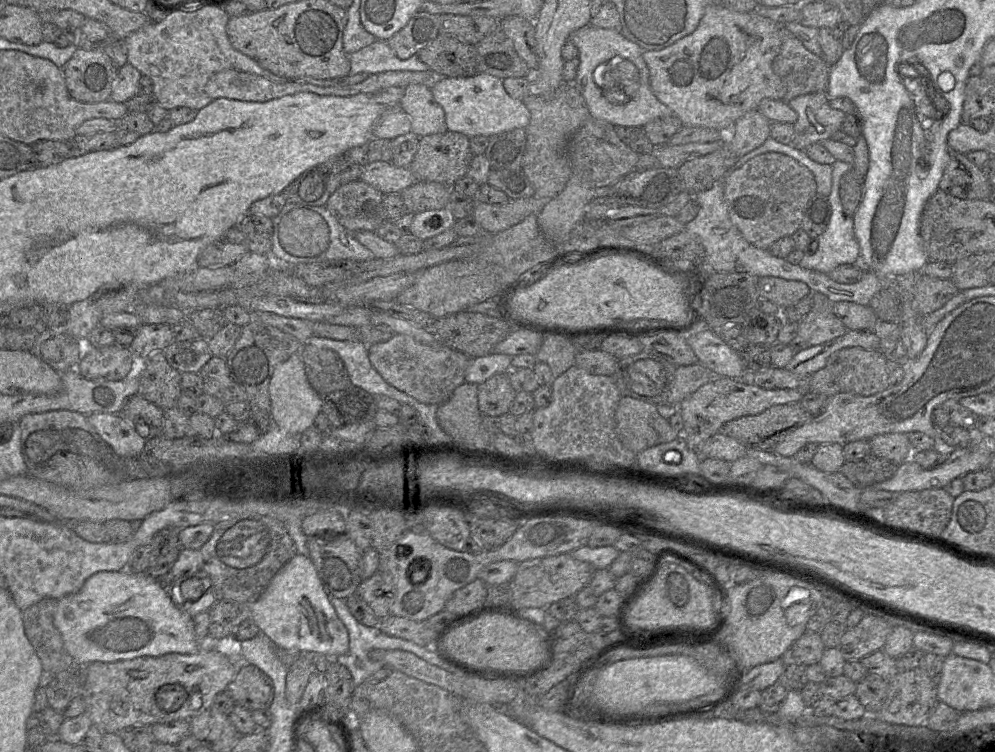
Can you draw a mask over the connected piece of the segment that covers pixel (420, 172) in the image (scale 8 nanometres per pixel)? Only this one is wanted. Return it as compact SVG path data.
M446 131L420 137L418 150L409 168L417 181L452 186L467 175L472 157L470 138Z

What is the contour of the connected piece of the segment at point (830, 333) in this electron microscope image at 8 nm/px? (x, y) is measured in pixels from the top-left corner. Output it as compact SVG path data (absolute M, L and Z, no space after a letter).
M819 292L810 293L812 307L798 322L795 338L789 346L794 353L843 336L848 330L833 312L833 302Z

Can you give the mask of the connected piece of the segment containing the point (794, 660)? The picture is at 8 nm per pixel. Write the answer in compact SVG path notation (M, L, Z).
M805 632L780 657L785 666L796 664L808 666L819 663L825 646L820 634Z

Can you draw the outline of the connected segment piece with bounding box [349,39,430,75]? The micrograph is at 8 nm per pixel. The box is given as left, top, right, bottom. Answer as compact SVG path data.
M376 39L371 45L349 55L350 74L374 75L390 71L430 71L417 55L402 60L394 53L387 41Z

